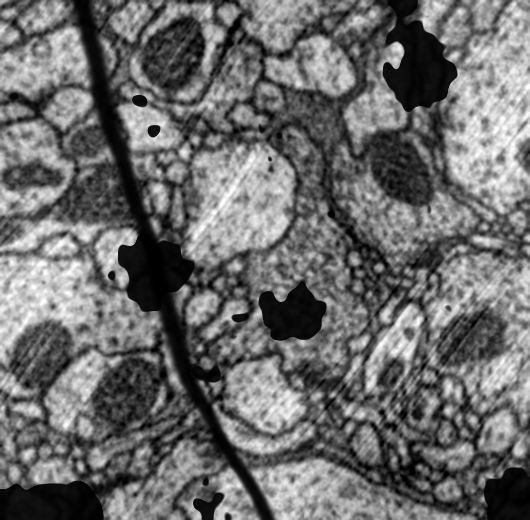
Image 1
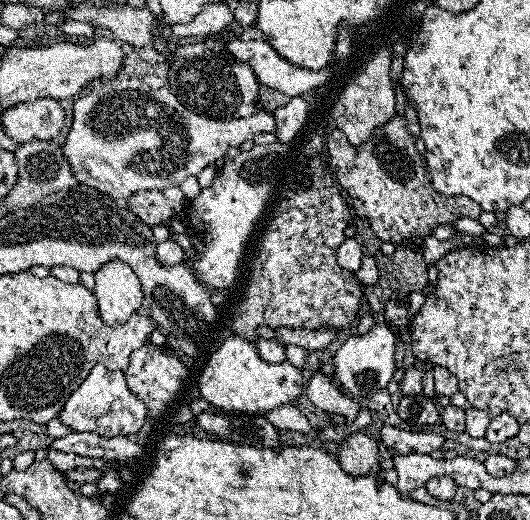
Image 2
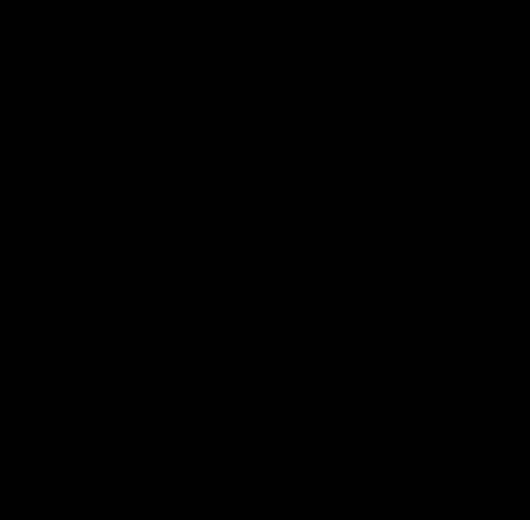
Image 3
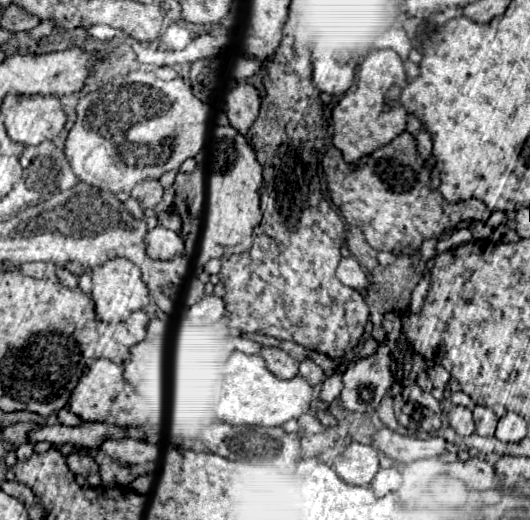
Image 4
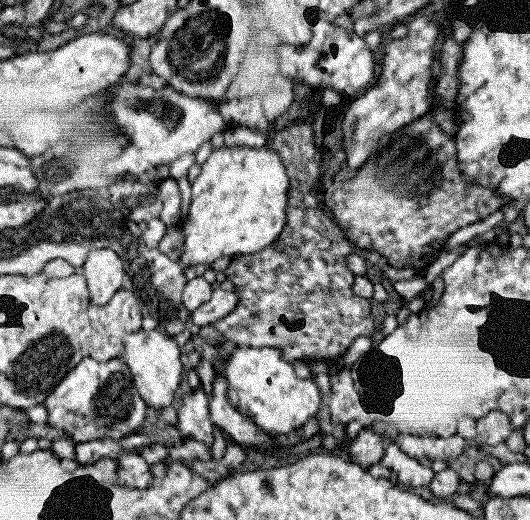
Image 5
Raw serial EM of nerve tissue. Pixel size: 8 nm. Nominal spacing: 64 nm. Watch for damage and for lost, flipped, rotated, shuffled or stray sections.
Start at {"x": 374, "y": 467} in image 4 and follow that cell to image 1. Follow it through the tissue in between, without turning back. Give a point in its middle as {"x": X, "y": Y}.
{"x": 366, "y": 445}

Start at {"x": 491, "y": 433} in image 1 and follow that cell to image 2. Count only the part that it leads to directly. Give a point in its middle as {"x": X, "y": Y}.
{"x": 503, "y": 427}

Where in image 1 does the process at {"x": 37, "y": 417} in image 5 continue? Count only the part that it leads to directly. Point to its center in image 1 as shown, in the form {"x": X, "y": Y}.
{"x": 35, "y": 411}

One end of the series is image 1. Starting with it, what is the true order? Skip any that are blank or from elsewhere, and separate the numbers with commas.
1, 5, 2, 4

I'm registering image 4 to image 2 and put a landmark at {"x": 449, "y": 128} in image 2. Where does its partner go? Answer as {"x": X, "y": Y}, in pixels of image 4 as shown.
{"x": 469, "y": 136}

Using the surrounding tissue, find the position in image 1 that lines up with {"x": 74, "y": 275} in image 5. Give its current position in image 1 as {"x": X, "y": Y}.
{"x": 80, "y": 259}

